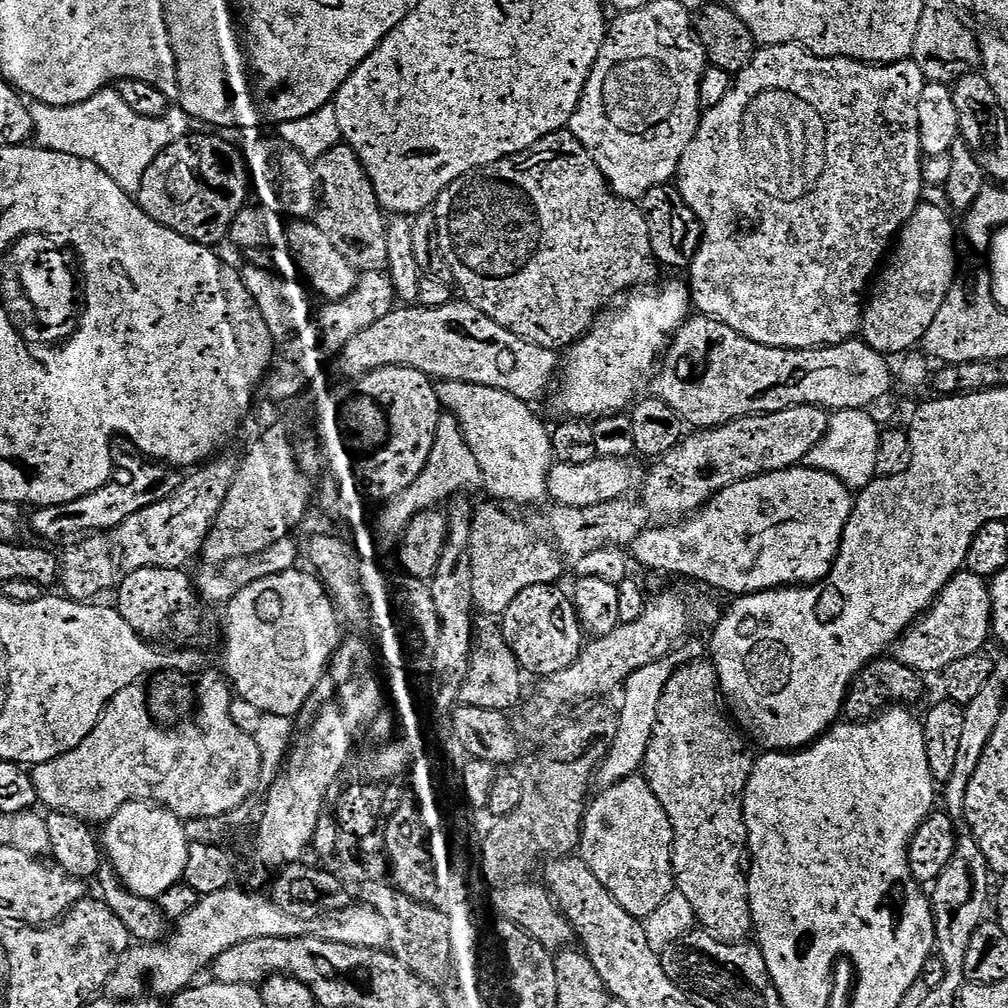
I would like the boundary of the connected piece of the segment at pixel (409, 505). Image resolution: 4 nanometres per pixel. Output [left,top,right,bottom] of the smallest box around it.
[380,413,482,537]

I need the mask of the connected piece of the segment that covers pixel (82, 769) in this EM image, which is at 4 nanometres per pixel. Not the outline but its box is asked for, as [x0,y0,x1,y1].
[31,674,262,826]

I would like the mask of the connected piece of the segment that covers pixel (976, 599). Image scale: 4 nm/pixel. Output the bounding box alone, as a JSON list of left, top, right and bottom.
[898,568,991,675]

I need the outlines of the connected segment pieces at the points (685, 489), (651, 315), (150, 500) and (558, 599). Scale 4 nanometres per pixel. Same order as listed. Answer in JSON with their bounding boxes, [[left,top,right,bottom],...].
[[644,404,829,517],[556,280,690,418],[31,458,181,542],[502,584,586,678]]

